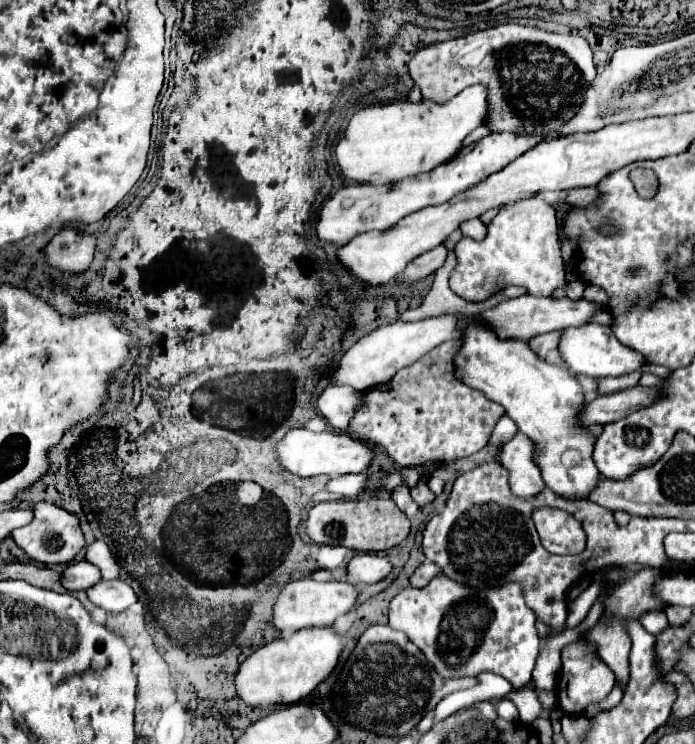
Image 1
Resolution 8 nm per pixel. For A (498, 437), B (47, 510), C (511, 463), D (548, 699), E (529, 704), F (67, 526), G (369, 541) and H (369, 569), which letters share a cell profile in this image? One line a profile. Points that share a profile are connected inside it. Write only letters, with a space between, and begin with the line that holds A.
A
B F
C
D
E
G
H

